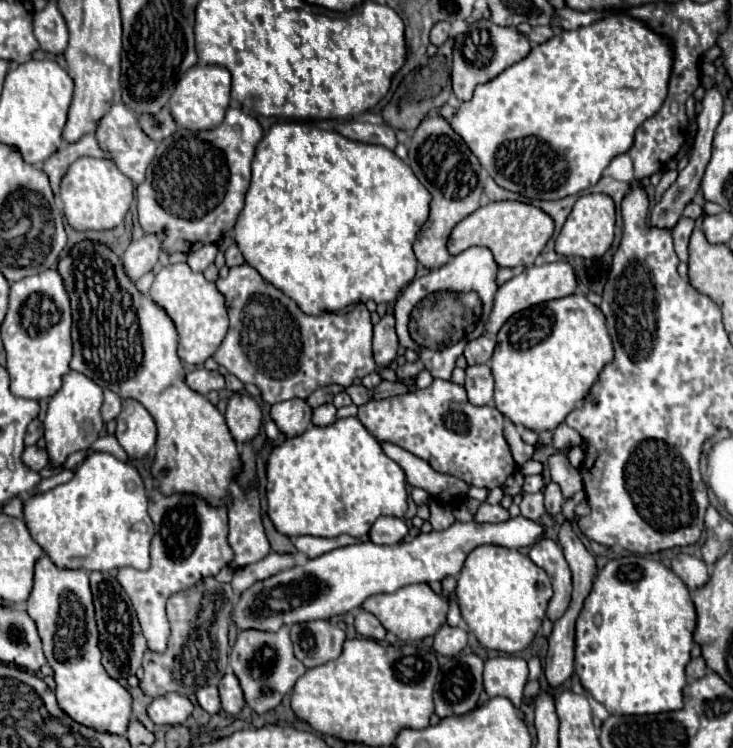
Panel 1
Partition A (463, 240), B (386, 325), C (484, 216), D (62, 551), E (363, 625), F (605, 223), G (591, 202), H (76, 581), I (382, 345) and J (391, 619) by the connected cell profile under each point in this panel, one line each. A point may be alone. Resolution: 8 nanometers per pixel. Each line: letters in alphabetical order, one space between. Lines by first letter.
A C
B I
D
E
F G
H
J

